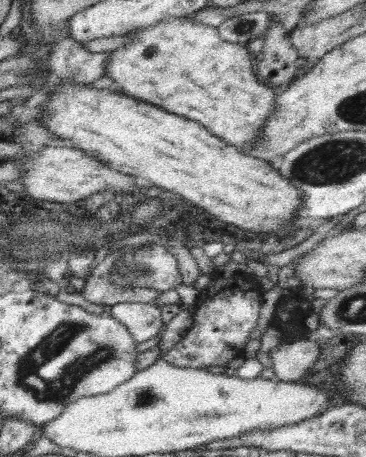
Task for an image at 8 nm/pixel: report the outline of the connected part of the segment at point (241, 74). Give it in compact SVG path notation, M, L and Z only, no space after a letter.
M170 17L148 28L132 31L126 36L134 38L134 41L123 48L110 51L104 65L105 76L112 78L114 85L118 85L123 94L198 122L216 138L239 149L247 150L253 144L266 119L275 110L279 90L264 85L258 78L246 45L229 43L220 38L217 28L192 22L187 17Z

